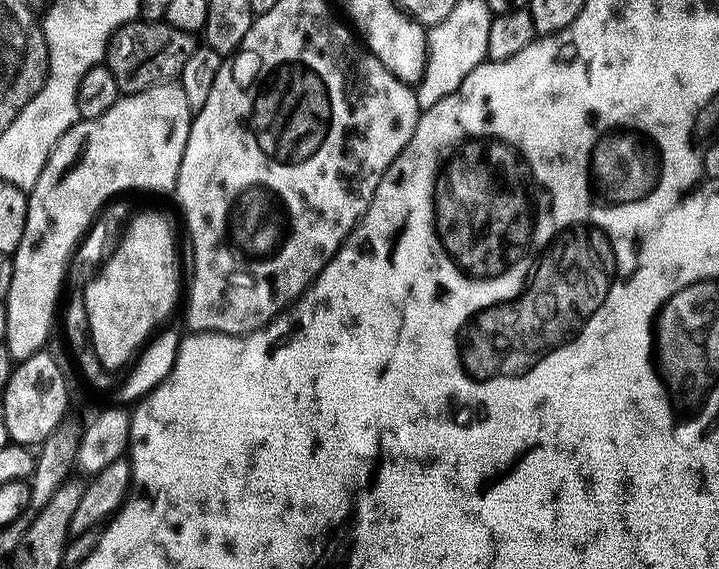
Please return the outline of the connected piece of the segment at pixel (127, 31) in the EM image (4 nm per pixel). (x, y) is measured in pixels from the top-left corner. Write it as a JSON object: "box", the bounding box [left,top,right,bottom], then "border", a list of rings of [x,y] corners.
{"box":[106,18,197,93],"border":[[[137,18],[116,29],[108,44],[106,66],[110,74],[114,74],[114,82],[121,93],[145,92],[156,84],[175,81],[197,46],[197,37],[191,32],[183,32],[163,22]]]}

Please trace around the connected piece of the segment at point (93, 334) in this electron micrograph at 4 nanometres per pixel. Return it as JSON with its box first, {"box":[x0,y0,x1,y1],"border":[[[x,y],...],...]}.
{"box":[82,213,180,370],"border":[[[138,213],[129,222],[120,245],[114,248],[111,249],[112,257],[110,252],[107,259],[99,265],[100,273],[82,289],[88,315],[88,335],[92,341],[92,348],[96,351],[96,357],[100,359],[100,364],[105,370],[120,368],[128,359],[127,364],[133,359],[137,349],[164,324],[163,320],[171,314],[172,307],[176,304],[176,291],[180,288],[179,282],[176,281],[176,240],[172,237],[171,222],[162,213]]]}

